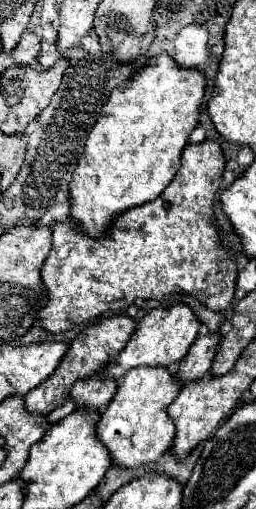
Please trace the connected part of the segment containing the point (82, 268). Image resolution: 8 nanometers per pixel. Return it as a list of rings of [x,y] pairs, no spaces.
[[[203,140],[199,144],[187,144],[185,150],[183,150],[183,158],[181,158],[181,168],[177,172],[177,176],[171,180],[171,184],[161,192],[161,196],[157,196],[155,200],[147,202],[147,204],[141,204],[141,206],[135,206],[135,208],[129,208],[125,212],[121,212],[117,218],[111,220],[109,224],[109,232],[105,232],[103,236],[99,238],[93,238],[93,236],[85,236],[85,232],[81,232],[81,228],[77,228],[77,222],[73,218],[67,218],[65,222],[59,222],[53,226],[53,248],[41,268],[41,278],[43,278],[43,284],[49,292],[49,302],[47,306],[39,312],[39,320],[43,324],[43,328],[47,332],[65,332],[65,330],[71,330],[73,326],[85,322],[85,320],[91,320],[91,318],[97,318],[99,314],[103,312],[121,312],[125,310],[127,306],[131,306],[135,300],[147,300],[147,298],[157,298],[157,300],[163,300],[165,296],[171,296],[171,294],[191,294],[195,296],[197,300],[205,302],[207,308],[211,310],[227,310],[233,302],[233,296],[235,296],[235,286],[237,286],[237,260],[235,256],[227,256],[227,250],[221,246],[221,236],[219,236],[219,230],[215,226],[215,212],[213,212],[213,200],[215,200],[215,194],[217,194],[217,188],[221,186],[221,178],[223,178],[223,170],[225,170],[225,156],[223,156],[223,150],[219,146],[217,140]]]

